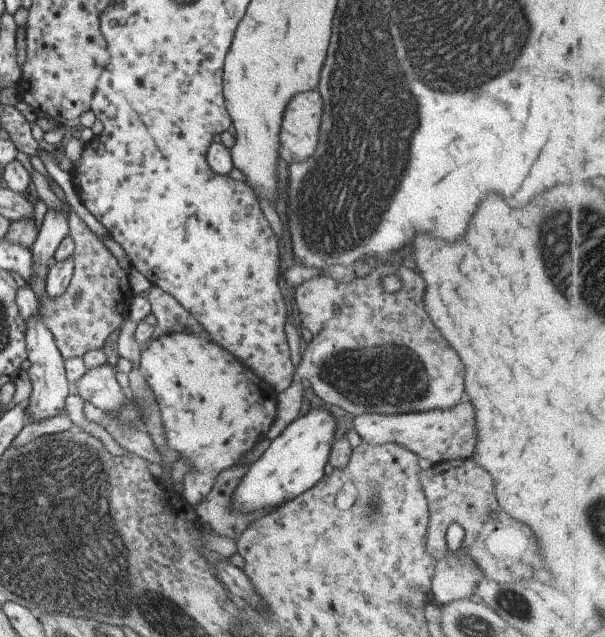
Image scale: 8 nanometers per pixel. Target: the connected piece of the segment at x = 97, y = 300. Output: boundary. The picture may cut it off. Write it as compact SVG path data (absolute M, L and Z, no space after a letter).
M69 205L68 236L74 242L71 255L74 266L70 285L59 298L50 299L45 293L42 301L43 322L53 335L55 344L66 359L83 358L87 351L103 347L105 339L121 326L135 297L129 281L129 272L121 269L117 259L103 245L97 235L79 219Z

